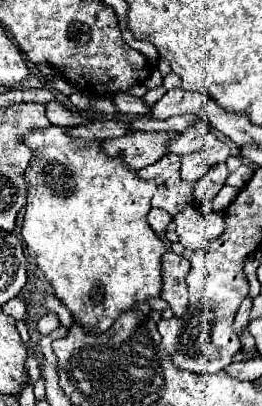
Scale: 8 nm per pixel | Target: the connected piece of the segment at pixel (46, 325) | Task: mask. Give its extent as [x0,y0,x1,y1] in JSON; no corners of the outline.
[37,313,59,335]

